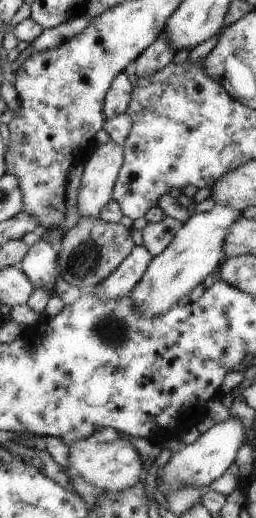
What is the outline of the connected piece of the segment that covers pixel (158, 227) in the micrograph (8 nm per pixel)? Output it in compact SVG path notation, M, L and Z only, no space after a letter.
M167 214L158 222L148 223L142 229L143 245L150 251L150 254L155 257L161 252L164 252L179 228L182 228L183 222L169 217Z

